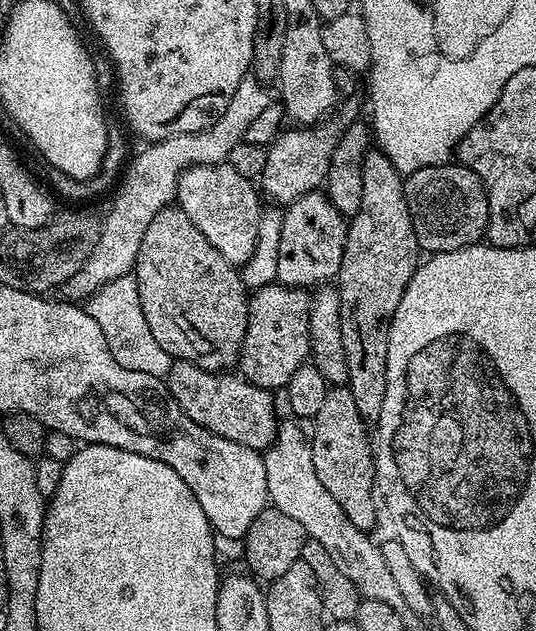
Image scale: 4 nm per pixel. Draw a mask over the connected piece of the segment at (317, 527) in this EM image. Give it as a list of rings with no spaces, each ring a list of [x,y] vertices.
[[[283,422],[278,428],[278,438],[264,452],[269,502],[280,513],[288,513],[288,517],[293,517],[307,537],[328,549],[332,561],[336,561],[336,566],[340,568],[340,573],[344,573],[344,577],[356,585],[362,599],[384,601],[401,608],[402,593],[396,578],[392,577],[392,572],[388,569],[381,546],[377,542],[374,544],[367,532],[356,529],[356,525],[348,521],[344,509],[336,505],[332,493],[320,485],[320,477],[316,477],[316,465],[312,465],[312,449],[307,432],[302,432],[297,427],[299,424],[294,423]]]

